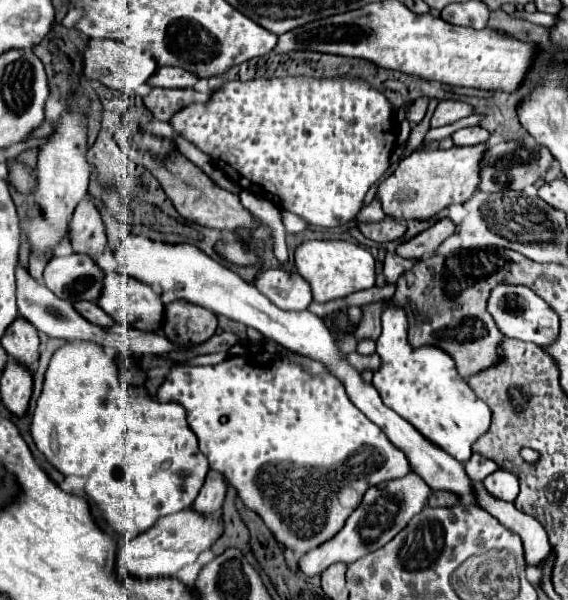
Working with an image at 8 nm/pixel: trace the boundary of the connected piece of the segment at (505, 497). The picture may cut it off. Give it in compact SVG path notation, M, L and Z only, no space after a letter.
M494 471L484 481L484 489L502 501L514 501L518 495L518 479L508 471Z

